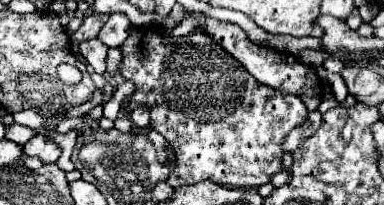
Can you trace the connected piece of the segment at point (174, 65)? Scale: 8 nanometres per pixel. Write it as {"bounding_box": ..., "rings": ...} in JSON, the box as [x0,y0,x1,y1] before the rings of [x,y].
{"bounding_box":[121,26,309,188],"rings":[[[155,26],[133,30],[123,44],[121,74],[137,84],[129,110],[147,104],[151,108],[151,128],[163,134],[177,154],[177,166],[167,180],[175,188],[203,180],[237,188],[271,182],[283,166],[283,138],[303,124],[309,114],[295,94],[275,90],[273,98],[259,92],[273,88],[259,84],[235,58],[199,32],[183,38],[163,38]]]}

